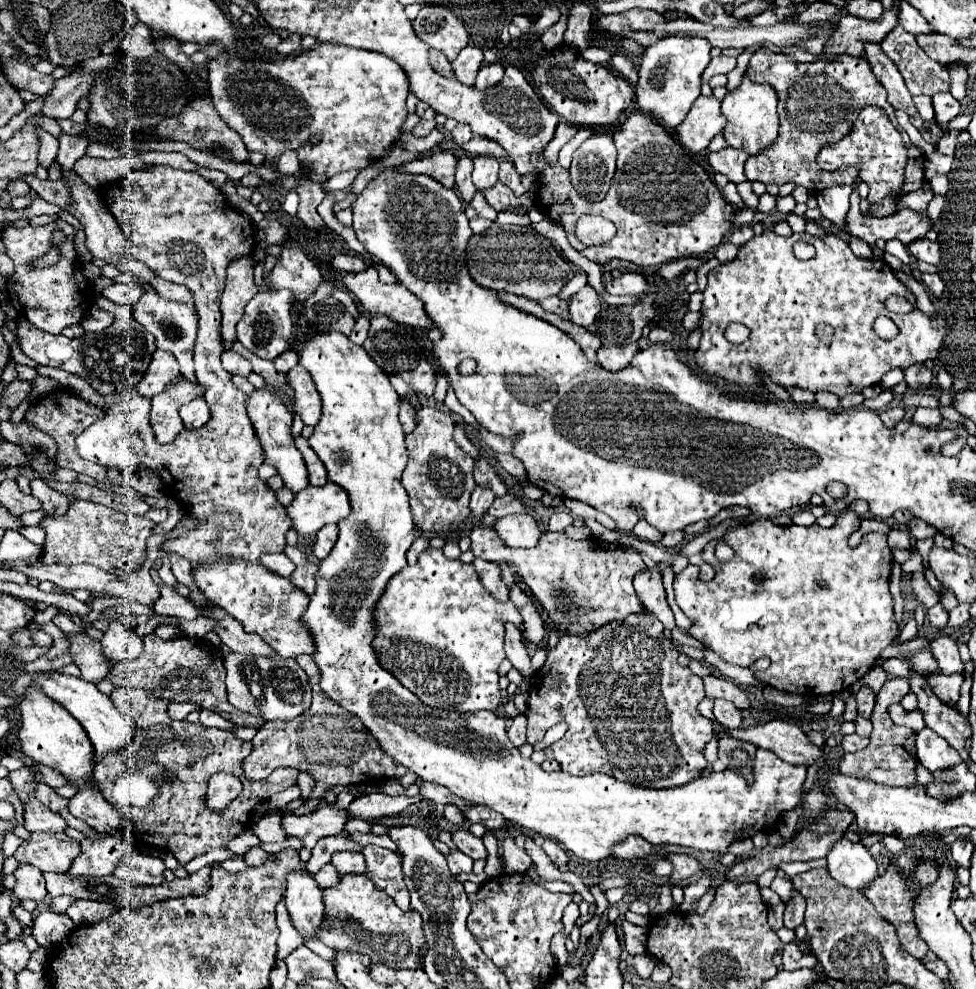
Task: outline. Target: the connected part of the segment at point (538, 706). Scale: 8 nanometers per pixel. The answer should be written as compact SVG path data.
M650 612L608 622L584 636L562 634L560 642L548 650L544 666L530 680L528 740L544 738L546 728L568 722L564 738L544 750L548 758L562 764L562 770L577 775L620 770L622 782L644 788L674 788L696 780L708 768L704 746L714 738L714 732L712 722L698 712L698 704L706 696L702 678L680 666L678 656L678 646L664 636L662 622Z

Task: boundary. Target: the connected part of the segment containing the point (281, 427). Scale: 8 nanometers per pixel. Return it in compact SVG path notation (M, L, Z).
M254 390L248 396L248 416L256 428L256 434L260 438L260 444L264 446L264 456L266 462L278 468L278 474L284 478L284 486L290 488L292 492L298 492L308 486L308 472L304 466L302 454L294 446L294 438L290 434L292 426L292 410L284 404L284 400L270 390Z

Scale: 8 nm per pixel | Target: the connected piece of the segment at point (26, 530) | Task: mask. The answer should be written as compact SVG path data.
M24 526L19 531L25 538L36 544L44 544L46 533L42 528Z

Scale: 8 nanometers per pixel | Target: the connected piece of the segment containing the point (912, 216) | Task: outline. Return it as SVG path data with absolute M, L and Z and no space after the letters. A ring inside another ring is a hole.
M858 190L850 194L850 212L846 220L846 232L866 240L873 247L874 258L884 257L884 252L876 246L878 238L900 240L902 244L924 238L932 230L932 220L926 212L916 212L904 208L888 218L866 218L858 208Z

